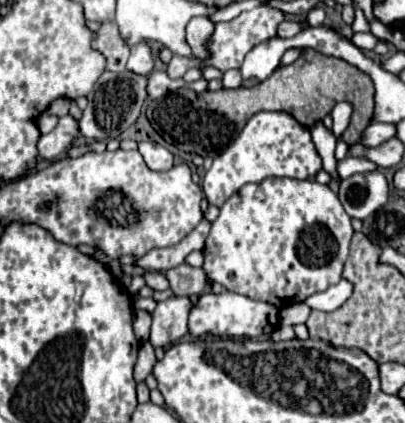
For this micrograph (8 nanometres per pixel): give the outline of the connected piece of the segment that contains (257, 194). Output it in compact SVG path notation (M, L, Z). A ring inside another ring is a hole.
M267 178L259 184L245 184L221 206L203 246L203 270L211 282L221 284L225 290L285 308L305 302L309 296L323 292L341 280L351 236L351 218L329 186L313 180Z

